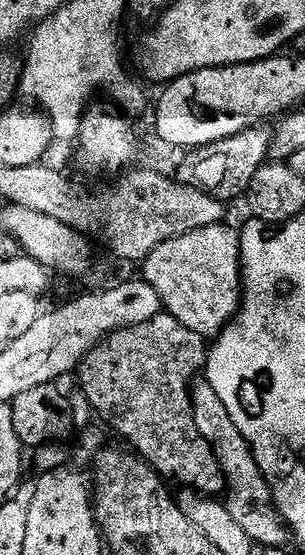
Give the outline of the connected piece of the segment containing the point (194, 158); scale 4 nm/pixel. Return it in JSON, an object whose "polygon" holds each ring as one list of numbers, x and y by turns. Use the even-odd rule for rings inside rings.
{"polygon":[[267,125,245,129,236,136,225,137,213,144,188,150,177,179,185,186,192,186,222,201,246,196,257,169,268,162,272,128]]}

